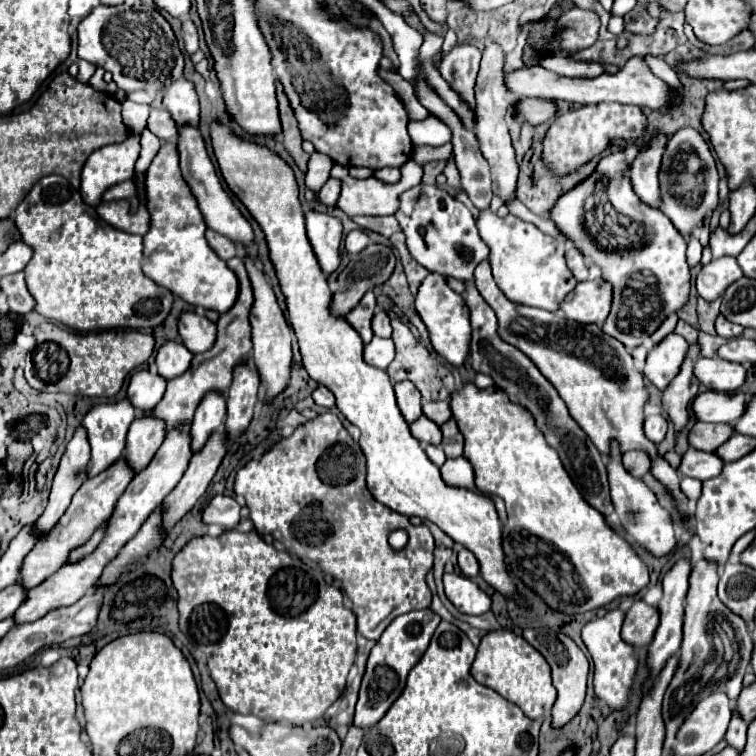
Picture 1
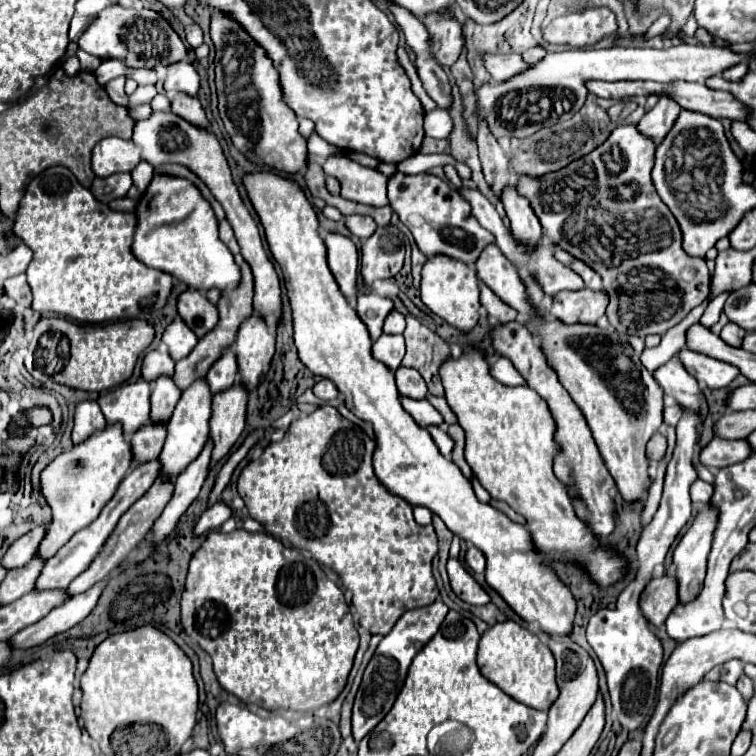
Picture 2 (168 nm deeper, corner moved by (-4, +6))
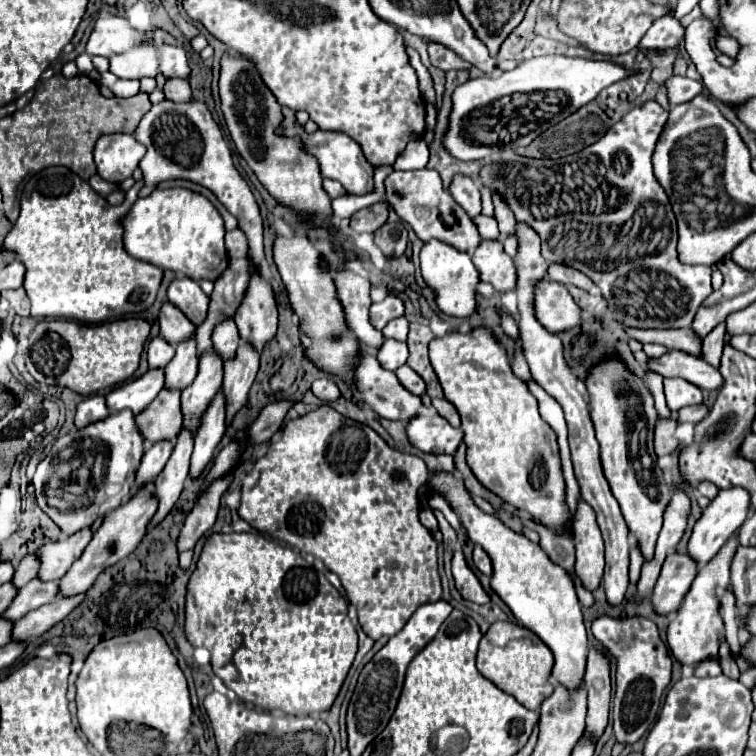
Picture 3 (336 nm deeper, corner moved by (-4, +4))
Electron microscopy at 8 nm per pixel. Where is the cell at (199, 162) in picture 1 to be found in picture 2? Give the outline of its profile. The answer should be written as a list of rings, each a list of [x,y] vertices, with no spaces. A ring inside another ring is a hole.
[[[175,93],[173,95],[171,111],[181,115],[183,119],[187,119],[189,123],[193,123],[197,127],[207,127],[209,125],[199,99],[197,97],[187,97],[187,93]]]

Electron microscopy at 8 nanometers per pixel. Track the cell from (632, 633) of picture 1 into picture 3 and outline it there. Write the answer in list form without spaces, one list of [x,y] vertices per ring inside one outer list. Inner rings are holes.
[[[683,553],[669,555],[663,563],[661,575],[655,583],[651,603],[659,615],[669,615],[681,607],[681,599],[695,579],[697,567]]]

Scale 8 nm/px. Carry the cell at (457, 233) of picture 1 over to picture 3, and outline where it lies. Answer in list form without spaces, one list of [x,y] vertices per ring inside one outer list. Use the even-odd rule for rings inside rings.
[[[419,169],[419,171],[393,171],[385,179],[387,203],[395,209],[395,213],[411,225],[415,235],[427,243],[429,239],[439,239],[457,251],[473,253],[481,241],[477,225],[473,219],[451,199],[451,195],[443,189],[441,177],[435,169]]]

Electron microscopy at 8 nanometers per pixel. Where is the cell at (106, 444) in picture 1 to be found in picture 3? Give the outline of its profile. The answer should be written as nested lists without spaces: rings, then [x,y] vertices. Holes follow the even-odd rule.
[[[149,369],[143,377],[123,383],[107,393],[107,409],[123,411],[131,409],[133,415],[139,415],[163,389],[163,369]]]

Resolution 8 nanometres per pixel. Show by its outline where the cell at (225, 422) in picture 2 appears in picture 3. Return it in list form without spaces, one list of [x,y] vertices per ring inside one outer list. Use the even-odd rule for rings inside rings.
[[[241,341],[235,359],[225,363],[223,375],[223,395],[225,395],[225,411],[227,411],[227,425],[233,423],[237,411],[247,405],[247,395],[253,385],[253,379],[259,369],[259,353],[251,351],[247,343]]]

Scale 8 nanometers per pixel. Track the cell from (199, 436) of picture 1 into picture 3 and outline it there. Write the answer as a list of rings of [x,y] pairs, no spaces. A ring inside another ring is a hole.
[[[225,319],[225,323],[215,327],[215,331],[213,331],[213,347],[223,361],[235,357],[239,341],[241,339],[239,339],[239,333],[237,333],[233,319]]]

